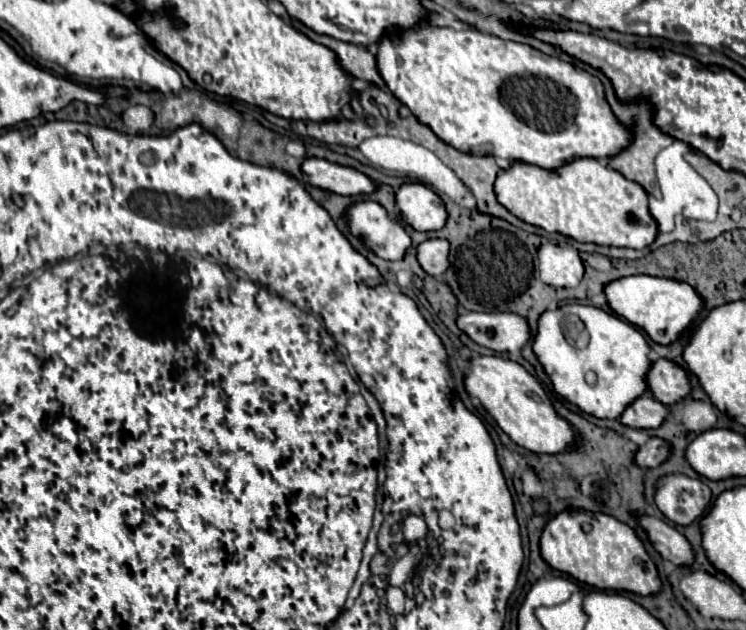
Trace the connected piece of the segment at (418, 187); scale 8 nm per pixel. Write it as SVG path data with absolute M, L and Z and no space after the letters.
M405 183L397 191L397 207L417 231L437 231L445 225L447 211L441 197L421 183Z

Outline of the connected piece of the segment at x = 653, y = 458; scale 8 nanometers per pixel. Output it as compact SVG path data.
M651 437L647 441L647 445L639 447L639 451L635 455L635 463L643 469L649 469L649 467L657 467L657 465L665 463L669 457L671 457L671 445L665 439Z

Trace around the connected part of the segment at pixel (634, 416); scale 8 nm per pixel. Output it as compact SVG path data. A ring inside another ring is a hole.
M643 395L633 401L621 415L621 423L635 429L659 429L669 415L669 409L663 403L657 403L653 395Z

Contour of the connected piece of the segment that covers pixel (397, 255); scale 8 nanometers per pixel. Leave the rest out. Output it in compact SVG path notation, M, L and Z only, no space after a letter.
M363 201L351 205L347 211L349 229L359 235L365 245L381 259L399 261L411 247L411 237L403 225L393 221L389 213L375 201Z

